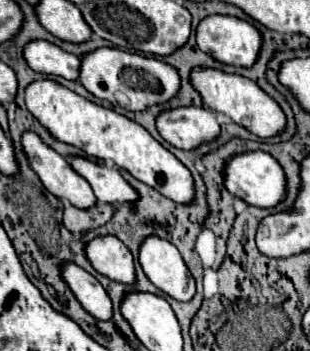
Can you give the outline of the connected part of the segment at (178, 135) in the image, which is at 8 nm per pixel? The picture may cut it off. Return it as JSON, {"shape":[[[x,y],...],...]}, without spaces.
{"shape":[[[175,107],[165,109],[155,119],[159,135],[179,149],[193,149],[203,141],[219,135],[215,113],[205,107]]]}

